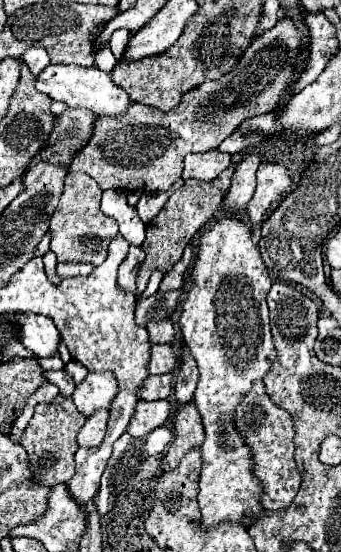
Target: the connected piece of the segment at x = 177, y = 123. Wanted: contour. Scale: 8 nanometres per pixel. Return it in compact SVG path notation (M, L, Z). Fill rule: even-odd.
M292 19L278 21L270 31L262 33L260 37L252 39L250 47L242 53L238 59L238 65L224 75L224 79L204 81L202 85L190 89L186 95L182 95L182 101L178 107L174 107L170 113L162 113L154 107L132 103L126 111L126 115L110 115L110 117L98 117L94 127L94 137L88 141L88 145L76 155L68 171L72 173L86 173L90 175L102 191L106 189L122 189L126 193L140 191L140 193L156 193L166 191L174 181L182 177L184 157L188 153L206 153L210 149L216 149L222 139L226 139L230 133L234 133L242 121L270 113L278 107L282 93L294 83L294 75L300 73L304 67L304 61L308 57L308 35L304 37L302 29L296 27Z

